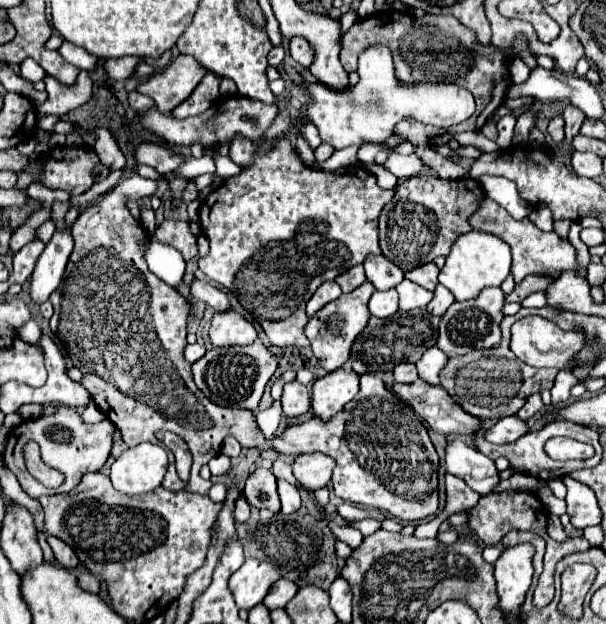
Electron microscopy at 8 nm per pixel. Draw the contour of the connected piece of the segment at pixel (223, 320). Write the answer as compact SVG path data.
M228 310L222 314L214 314L212 326L210 326L210 342L214 348L248 346L254 340L256 340L254 326L238 312Z

